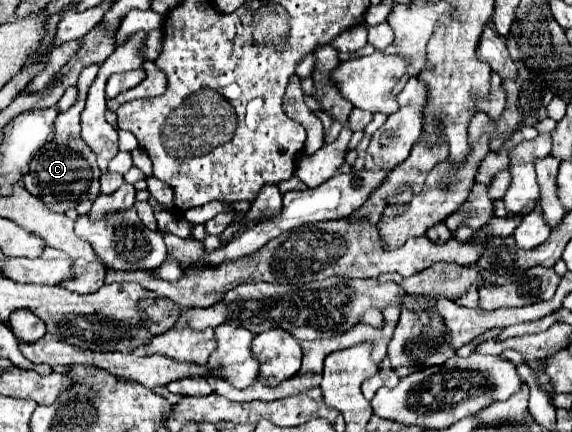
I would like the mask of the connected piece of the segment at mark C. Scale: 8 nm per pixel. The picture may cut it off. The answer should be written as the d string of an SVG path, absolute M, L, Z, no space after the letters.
M78 95L76 103L56 117L56 135L50 143L46 143L30 161L30 173L24 177L26 189L40 197L48 207L64 213L66 209L74 209L80 201L98 197L100 187L100 169L96 163L96 155L88 149L84 139L80 137L80 113L84 109L86 95Z

